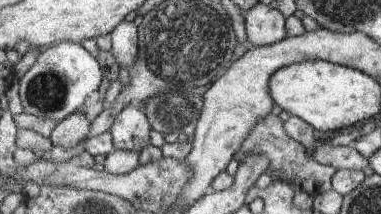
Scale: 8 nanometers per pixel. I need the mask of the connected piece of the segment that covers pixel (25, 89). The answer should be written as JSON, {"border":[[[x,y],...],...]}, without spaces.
{"border":[[[64,41],[50,45],[49,47],[41,50],[34,64],[21,78],[21,99],[23,107],[27,113],[62,122],[68,118],[72,113],[80,110],[86,102],[86,98],[96,92],[102,84],[102,68],[100,62],[96,57],[92,56],[84,46],[74,41]]]}

